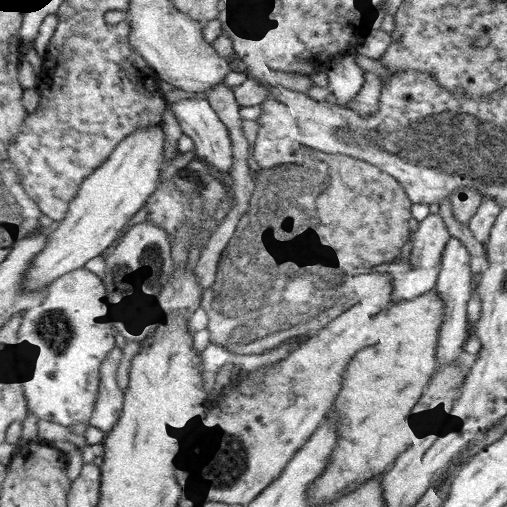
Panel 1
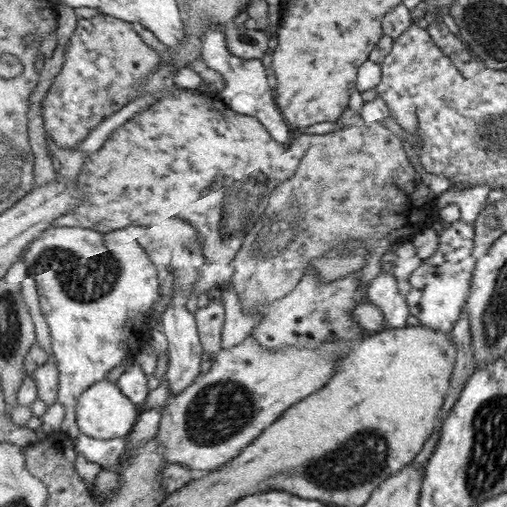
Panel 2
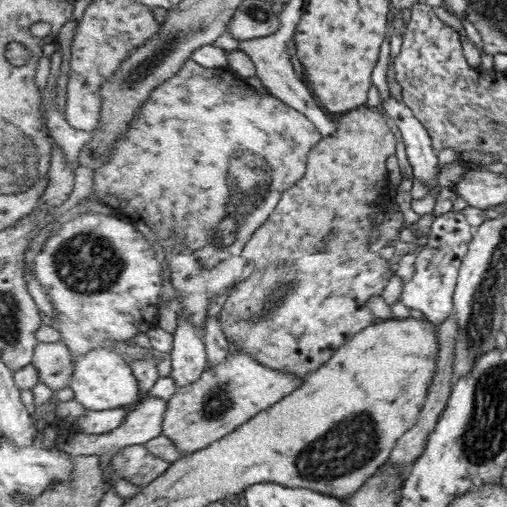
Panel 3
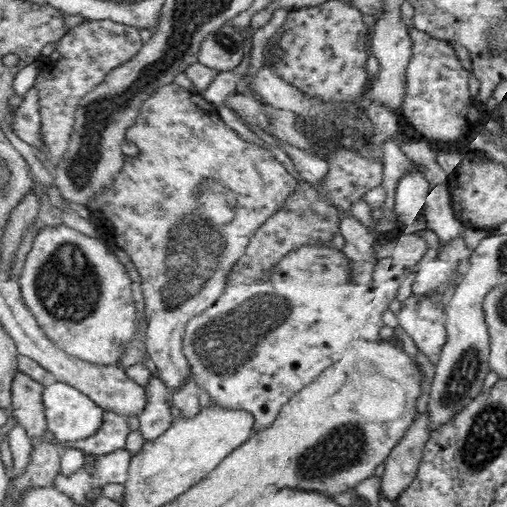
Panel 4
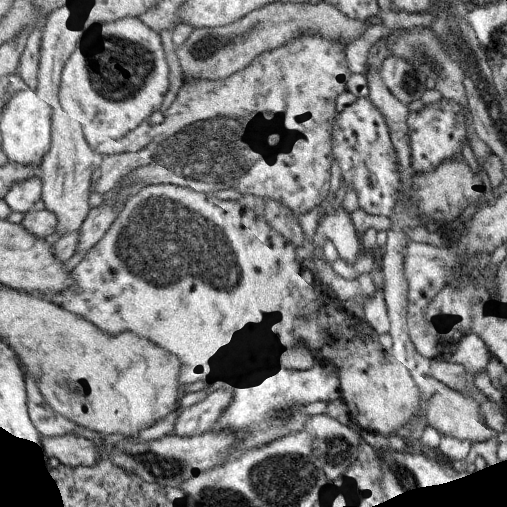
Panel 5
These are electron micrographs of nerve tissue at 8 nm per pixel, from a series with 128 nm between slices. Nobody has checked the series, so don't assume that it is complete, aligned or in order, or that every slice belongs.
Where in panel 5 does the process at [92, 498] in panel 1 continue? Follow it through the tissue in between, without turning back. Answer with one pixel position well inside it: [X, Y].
[26, 130]

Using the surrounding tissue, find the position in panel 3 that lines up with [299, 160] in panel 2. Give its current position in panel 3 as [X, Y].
[306, 153]

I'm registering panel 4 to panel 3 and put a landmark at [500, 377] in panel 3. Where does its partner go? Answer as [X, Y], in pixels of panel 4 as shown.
[495, 398]

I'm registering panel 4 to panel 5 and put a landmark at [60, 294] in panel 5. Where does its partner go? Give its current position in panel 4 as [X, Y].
[233, 442]

